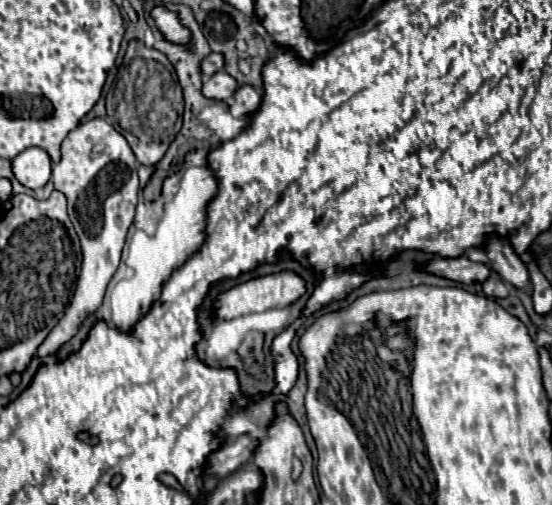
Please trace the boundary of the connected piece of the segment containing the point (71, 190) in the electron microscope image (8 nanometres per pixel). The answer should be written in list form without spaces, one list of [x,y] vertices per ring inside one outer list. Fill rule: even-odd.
[[[93,118],[79,124],[63,140],[61,162],[53,168],[53,184],[59,192],[67,196],[69,216],[79,234],[81,248],[83,248],[83,266],[81,266],[81,276],[77,280],[75,296],[65,316],[39,346],[37,352],[39,356],[55,354],[65,342],[69,342],[77,334],[81,322],[89,314],[93,314],[103,302],[105,288],[119,266],[121,248],[125,244],[125,236],[135,214],[135,204],[139,194],[137,160],[127,140],[111,124],[107,124],[103,118]],[[81,144],[91,144],[91,146],[107,144],[107,150],[103,154],[93,154],[89,150],[89,158],[85,160],[85,150]]]

